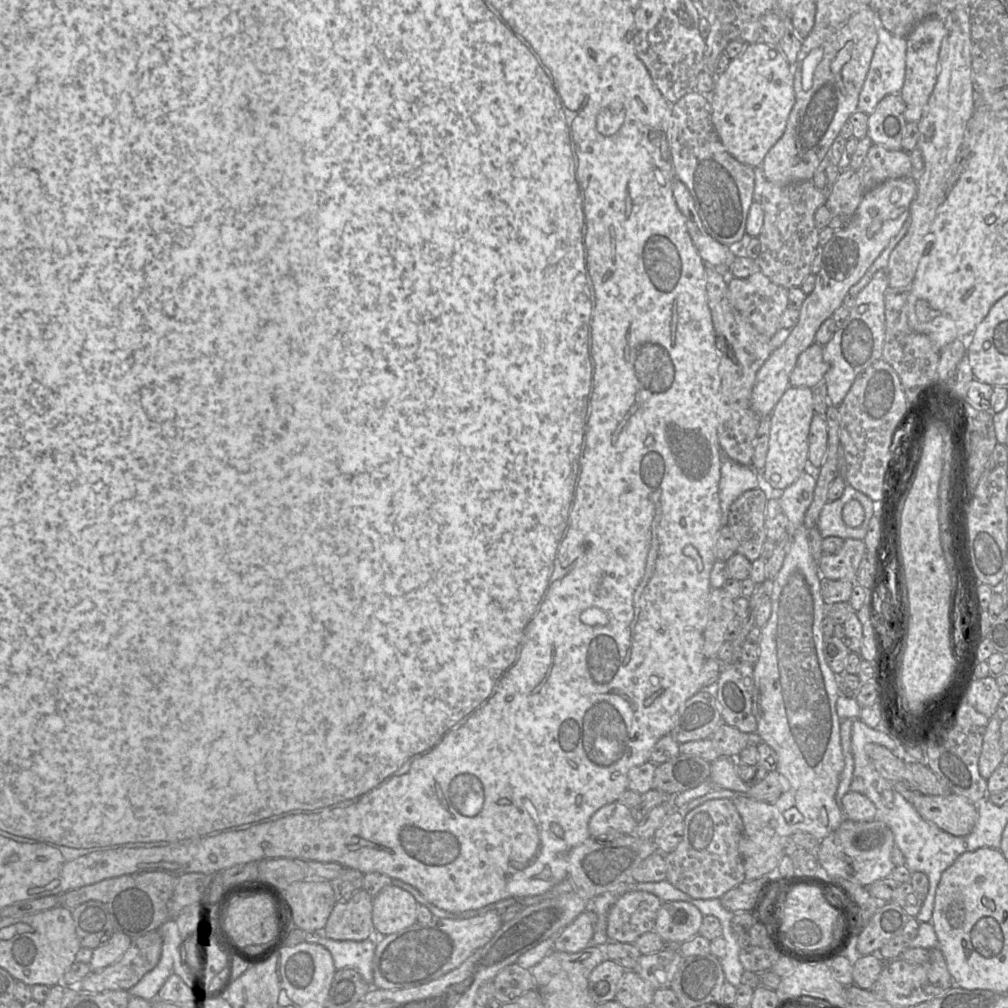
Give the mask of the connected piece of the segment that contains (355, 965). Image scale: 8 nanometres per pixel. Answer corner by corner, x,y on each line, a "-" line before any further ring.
321,933
318,944
330,952
336,970
354,969
372,987
372,962
376,950
377,936
364,941
336,941

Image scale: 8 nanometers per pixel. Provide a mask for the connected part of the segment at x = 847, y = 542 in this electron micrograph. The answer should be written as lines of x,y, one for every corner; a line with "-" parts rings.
845,539
842,547
833,554
824,554
818,561
821,577
853,581
866,552
863,539

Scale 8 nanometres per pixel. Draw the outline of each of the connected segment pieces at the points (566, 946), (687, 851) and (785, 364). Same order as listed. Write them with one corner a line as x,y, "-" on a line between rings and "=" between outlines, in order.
586,909
574,921
562,929
561,935
554,943
554,950
559,952
576,953
592,942
597,923
597,914
=
729,798
712,799
685,813
684,832
676,848
665,855
666,880
695,899
720,898
745,881
739,840
744,826
=
913,177
889,179
875,188
866,191
854,216
840,229
836,230
832,238
824,245
822,262
819,272
816,274
815,286
810,294
807,294
800,307
799,318
796,326
791,330
787,339
767,358
758,370
752,389
750,405
752,410
765,417
770,415
785,390
789,387
789,378
795,367
798,356
814,343
815,335
820,325
833,312
842,305
842,301
851,286
857,283
865,274
874,260
901,230
910,216
910,205
917,192
917,184

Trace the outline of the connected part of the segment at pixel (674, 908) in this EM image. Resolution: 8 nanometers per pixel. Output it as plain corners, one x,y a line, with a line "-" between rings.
686,901
663,902
657,913
655,931
667,945
679,945
698,935
703,914

